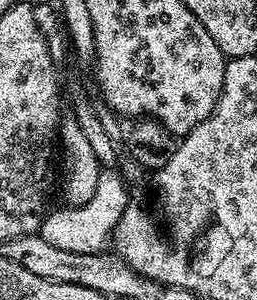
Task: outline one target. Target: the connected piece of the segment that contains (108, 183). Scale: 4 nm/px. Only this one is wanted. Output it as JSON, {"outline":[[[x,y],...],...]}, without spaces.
{"outline":[[[112,168],[103,169],[96,180],[96,190],[92,192],[92,198],[84,204],[66,204],[63,205],[63,210],[51,209],[42,219],[42,238],[48,240],[48,244],[56,244],[56,248],[64,248],[64,252],[99,253],[104,247],[102,245],[111,241],[114,228],[128,205],[127,183],[121,173],[116,173],[118,172]]]}

